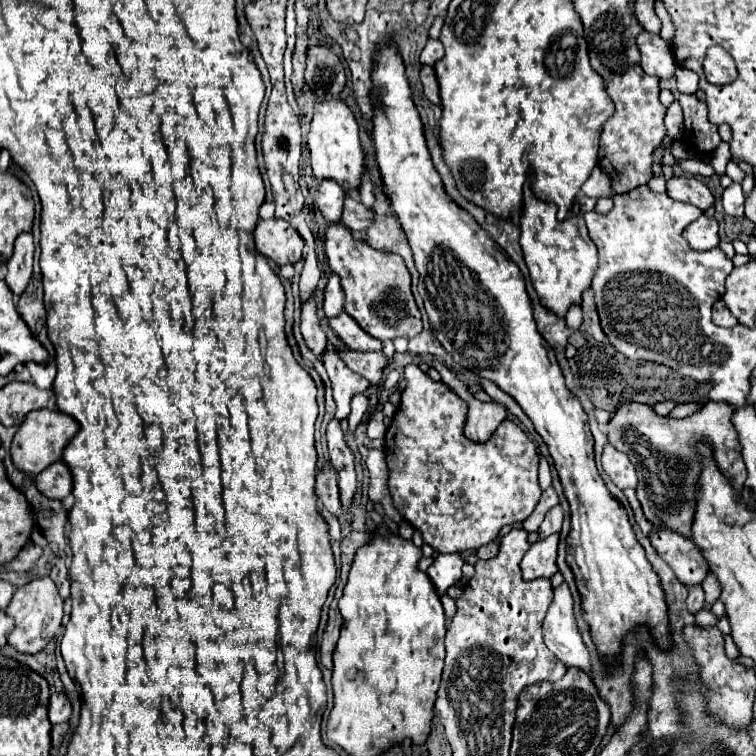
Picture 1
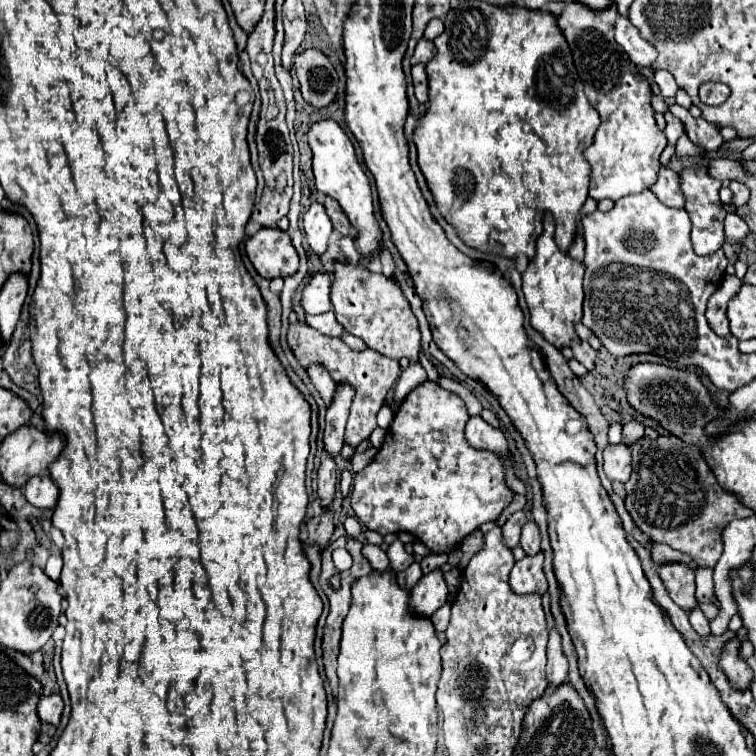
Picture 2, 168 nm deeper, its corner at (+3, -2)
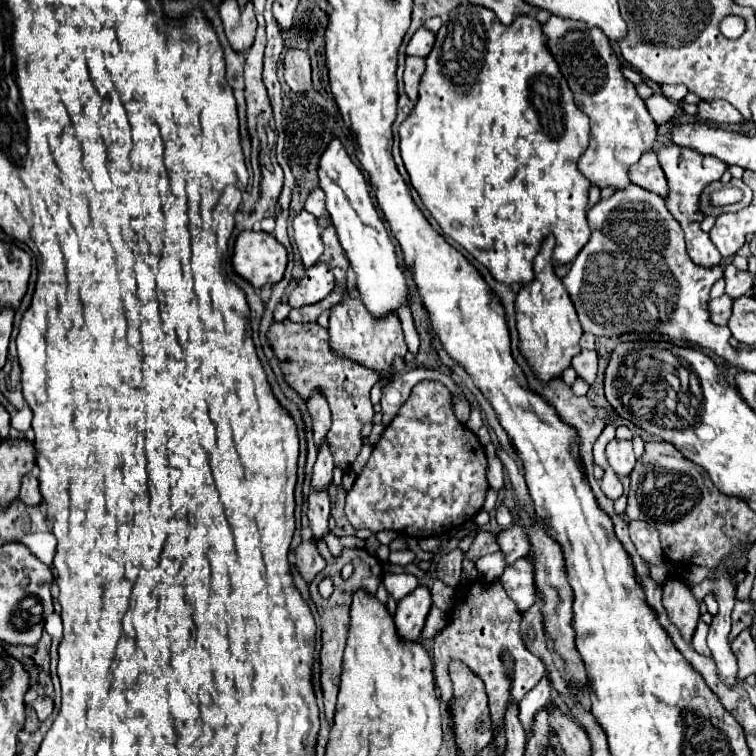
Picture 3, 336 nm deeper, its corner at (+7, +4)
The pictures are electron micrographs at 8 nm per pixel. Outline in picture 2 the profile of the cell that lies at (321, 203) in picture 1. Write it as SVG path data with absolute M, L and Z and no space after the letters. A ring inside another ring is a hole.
M322 200L312 202L308 212L304 214L304 230L308 236L308 246L314 254L322 256L328 244L328 236L332 232L332 220L326 214Z

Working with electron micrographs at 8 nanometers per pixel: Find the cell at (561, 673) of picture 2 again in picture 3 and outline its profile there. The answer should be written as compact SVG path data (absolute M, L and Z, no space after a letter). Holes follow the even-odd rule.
M544 676L544 678L540 680L540 684L538 684L536 688L532 688L532 690L518 702L518 706L520 706L518 718L520 718L522 726L524 726L526 738L532 734L532 722L534 722L536 712L540 712L540 710L550 702L550 690L552 690L550 680L548 680L548 676Z

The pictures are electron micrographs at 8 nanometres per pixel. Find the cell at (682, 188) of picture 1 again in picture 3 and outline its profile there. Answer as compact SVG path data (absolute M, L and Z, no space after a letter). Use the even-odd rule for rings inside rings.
M644 152L644 156L628 170L628 176L630 176L632 184L636 184L636 186L652 190L660 196L668 194L666 176L664 176L654 152Z

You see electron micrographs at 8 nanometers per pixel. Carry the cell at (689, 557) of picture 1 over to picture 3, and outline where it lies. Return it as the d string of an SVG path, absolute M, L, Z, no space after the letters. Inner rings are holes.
M668 578L662 588L662 604L668 612L670 622L680 630L684 642L692 642L694 630L698 626L698 602L692 600L692 594L688 592L688 586L676 578Z

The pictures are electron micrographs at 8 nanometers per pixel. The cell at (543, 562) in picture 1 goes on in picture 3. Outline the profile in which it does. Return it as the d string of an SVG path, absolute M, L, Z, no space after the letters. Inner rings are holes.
M528 558L516 560L508 566L500 578L510 600L516 604L518 612L526 612L536 602L536 590L532 588L532 570L528 568Z

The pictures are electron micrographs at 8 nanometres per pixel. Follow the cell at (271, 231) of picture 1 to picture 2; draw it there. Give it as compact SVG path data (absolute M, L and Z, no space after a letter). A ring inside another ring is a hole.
M260 228L246 240L246 254L264 278L286 278L298 270L298 252L280 228Z

